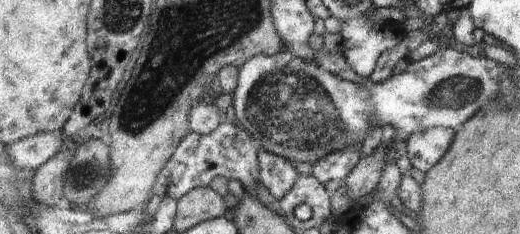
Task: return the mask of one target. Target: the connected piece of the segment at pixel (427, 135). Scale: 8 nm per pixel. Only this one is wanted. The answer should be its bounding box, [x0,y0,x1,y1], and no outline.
[406,127,454,173]

